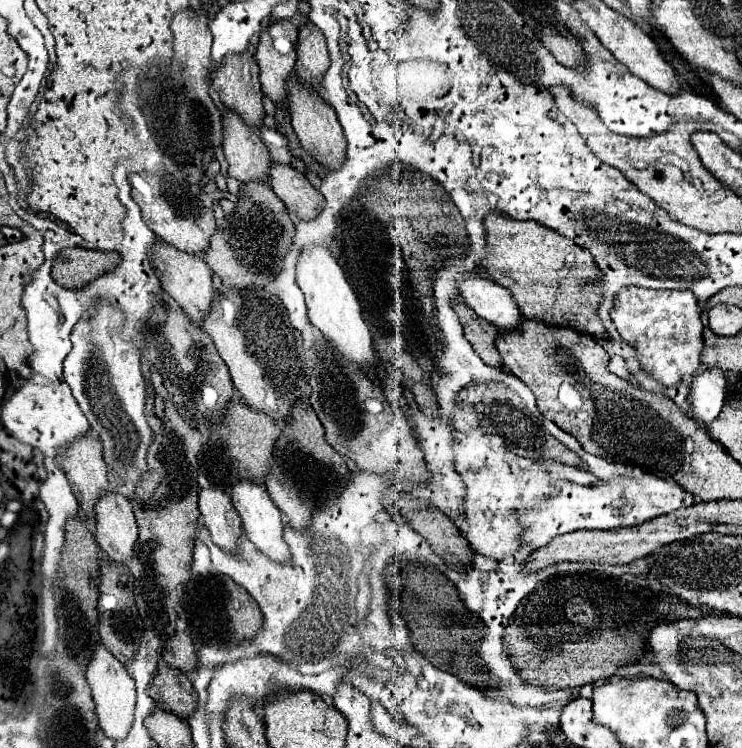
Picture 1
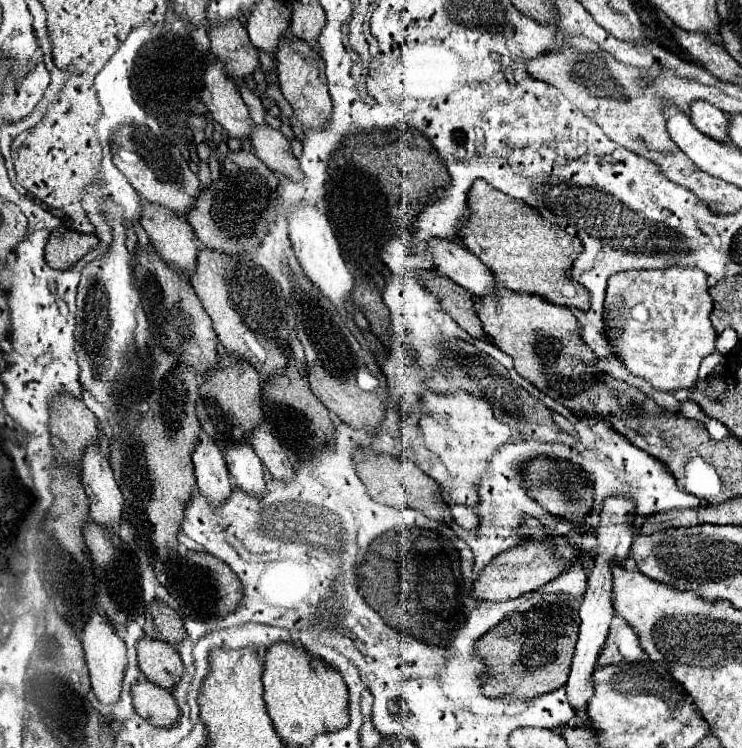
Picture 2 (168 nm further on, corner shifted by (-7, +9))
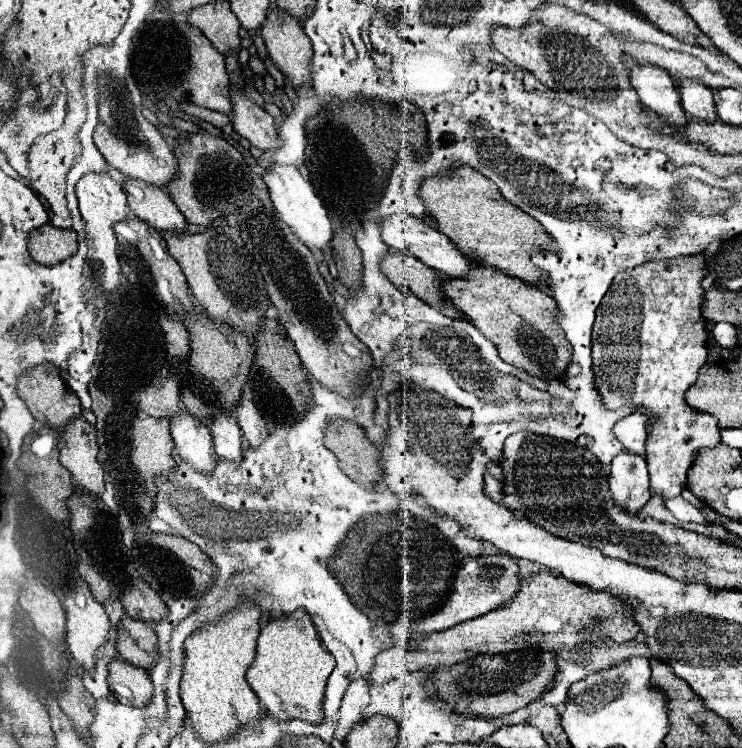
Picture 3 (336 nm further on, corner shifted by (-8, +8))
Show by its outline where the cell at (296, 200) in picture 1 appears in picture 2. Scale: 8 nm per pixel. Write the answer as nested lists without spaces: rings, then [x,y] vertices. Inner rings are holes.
[[[256,126],[252,132],[252,146],[256,156],[270,168],[286,178],[300,182],[304,178],[298,158],[292,154],[288,138],[270,126]]]

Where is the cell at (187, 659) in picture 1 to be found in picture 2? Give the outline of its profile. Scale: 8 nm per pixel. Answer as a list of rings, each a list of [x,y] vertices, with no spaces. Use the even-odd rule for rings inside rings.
[[[152,602],[144,624],[144,632],[148,638],[162,640],[172,646],[178,646],[188,636],[182,616],[162,602]]]

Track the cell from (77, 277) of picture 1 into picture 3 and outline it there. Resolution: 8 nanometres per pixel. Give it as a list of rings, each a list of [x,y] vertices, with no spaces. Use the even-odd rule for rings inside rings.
[[[47,223],[29,233],[27,249],[37,263],[55,265],[77,251],[77,235],[75,231],[59,229]]]

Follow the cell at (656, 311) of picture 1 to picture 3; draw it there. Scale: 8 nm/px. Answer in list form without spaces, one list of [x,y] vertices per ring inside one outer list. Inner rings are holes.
[[[703,255],[675,257],[671,261],[649,261],[635,269],[627,269],[613,279],[613,285],[605,293],[597,319],[593,323],[593,373],[595,387],[601,393],[603,403],[609,409],[619,407],[639,407],[649,417],[651,429],[647,429],[647,465],[651,495],[671,499],[681,495],[687,485],[687,469],[693,465],[695,455],[705,447],[715,447],[721,443],[721,433],[717,419],[709,413],[695,411],[685,401],[685,391],[697,379],[699,369],[707,361],[707,331],[705,319],[701,315],[703,287]]]

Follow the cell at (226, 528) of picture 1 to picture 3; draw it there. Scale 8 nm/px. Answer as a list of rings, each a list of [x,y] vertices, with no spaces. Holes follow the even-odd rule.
[[[181,411],[171,421],[171,437],[177,455],[181,455],[201,473],[213,471],[215,467],[213,439],[209,435],[207,425],[201,419],[191,415],[189,411]]]

